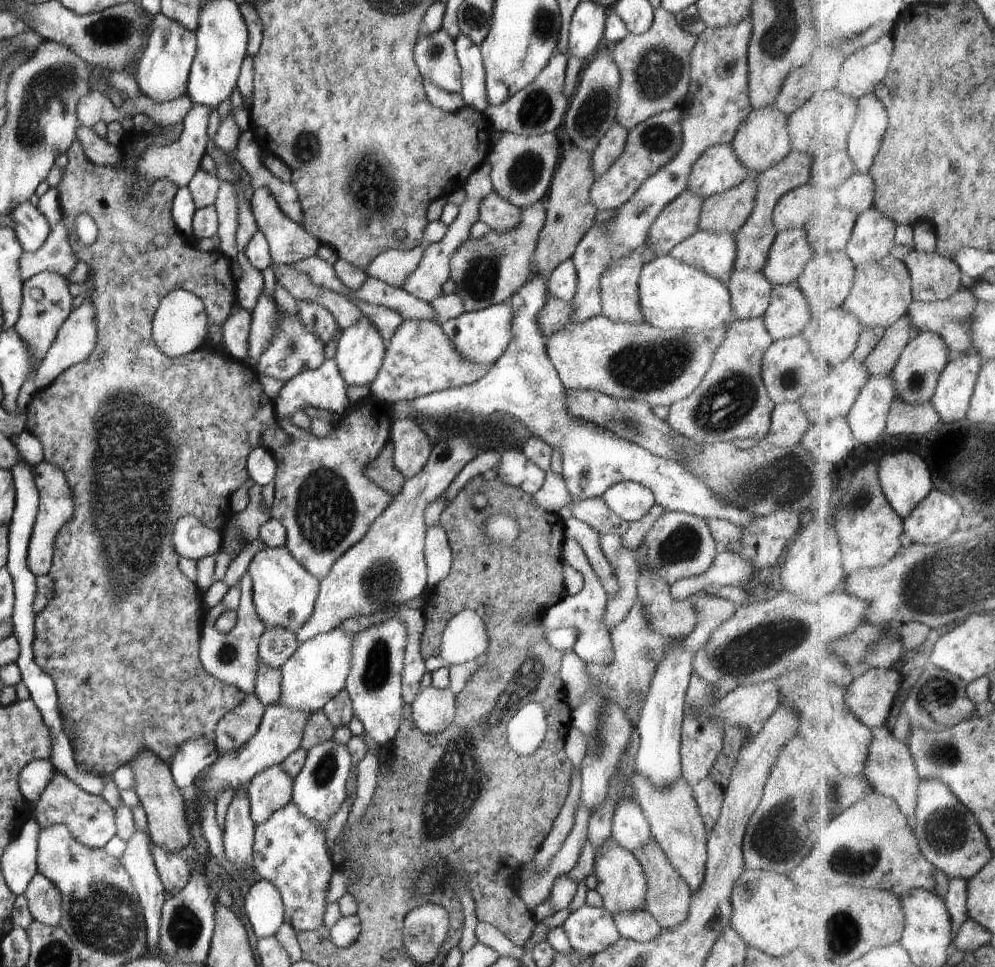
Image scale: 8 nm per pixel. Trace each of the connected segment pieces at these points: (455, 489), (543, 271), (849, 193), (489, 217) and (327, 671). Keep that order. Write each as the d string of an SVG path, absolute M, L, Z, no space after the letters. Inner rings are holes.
M486 450L478 454L469 464L464 466L464 469L454 478L450 487L443 495L446 497L446 505L450 505L454 498L464 489L464 486L471 482L472 479L478 476L489 475L493 471L495 465L499 462L499 453Z
M573 145L564 152L564 158L559 162L559 166L553 175L553 182L549 189L549 194L544 200L546 221L539 235L537 248L533 257L532 272L539 275L544 283L548 284L550 276L555 272L555 269L566 260L571 259L582 241L582 238L590 231L594 224L594 218L597 214L597 209L590 203L589 193L595 179L590 171L591 154L582 153Z
M857 171L839 188L839 205L854 208L858 214L862 214L875 206L878 190L878 182L871 173Z
M492 192L479 202L479 220L490 230L505 234L520 225L521 210Z
M338 627L300 643L296 652L280 669L282 679L278 705L289 707L291 710L301 709L309 712L323 709L344 689L353 662L352 646L354 634L348 634Z

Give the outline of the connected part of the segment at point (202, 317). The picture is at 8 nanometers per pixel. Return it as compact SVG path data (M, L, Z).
M186 288L168 294L156 310L152 333L155 346L169 358L180 357L203 347L207 340L207 315L197 291Z

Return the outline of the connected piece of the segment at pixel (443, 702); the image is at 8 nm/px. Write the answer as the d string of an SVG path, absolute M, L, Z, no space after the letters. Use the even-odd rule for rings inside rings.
M424 688L410 704L415 726L429 739L454 721L456 695L451 689Z

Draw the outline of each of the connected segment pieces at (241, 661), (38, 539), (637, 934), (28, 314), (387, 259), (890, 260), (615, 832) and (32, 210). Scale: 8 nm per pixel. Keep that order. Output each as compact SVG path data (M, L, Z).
M248 572L240 580L240 592L240 606L235 611L237 613L236 626L229 634L220 633L214 628L214 622L227 611L226 607L218 603L209 609L209 615L204 621L200 639L199 660L210 677L241 691L246 697L250 697L255 694L255 679L259 664L259 641L267 629L258 619L253 606L253 584Z
M45 460L33 467L32 474L36 491L39 495L39 510L30 534L26 552L28 568L34 574L47 574L53 562L53 543L60 528L74 515L74 502L64 474Z
M645 909L612 913L613 922L623 938L644 943L661 934L661 927Z
M51 271L40 272L33 278L24 281L22 295L23 302L18 321L15 325L15 332L27 345L32 356L31 362L33 363L33 369L26 380L24 380L16 403L16 410L20 413L25 413L26 408L38 392L35 386L38 366L41 365L41 361L46 357L48 350L55 342L62 324L71 314L71 305L73 304L74 298L70 295L67 280L60 274Z
M423 241L418 247L406 251L389 249L373 261L369 267L368 276L402 289L407 277L419 268L423 253L428 248L429 244Z
M889 255L883 260L860 264L857 268L857 282L852 295L845 303L845 308L852 314L856 314L862 320L865 328L888 329L909 315L916 300L913 292L913 275L904 261Z
M622 799L617 803L611 831L615 842L634 856L653 839L649 823L632 799Z
M29 201L16 203L9 213L14 221L14 233L19 246L28 253L36 253L50 234L45 217Z

